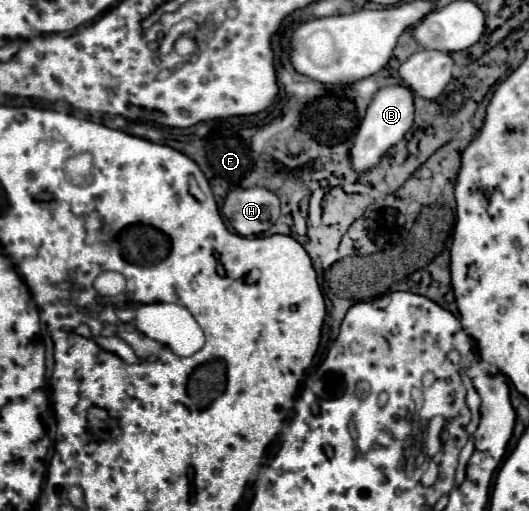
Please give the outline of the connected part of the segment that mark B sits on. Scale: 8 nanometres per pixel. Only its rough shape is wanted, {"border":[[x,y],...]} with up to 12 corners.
{"border":[[408,87],[380,89],[350,147],[368,173],[412,127]]}

